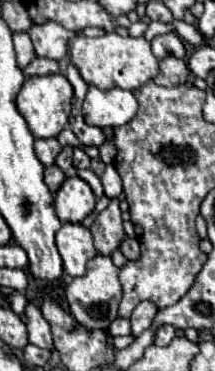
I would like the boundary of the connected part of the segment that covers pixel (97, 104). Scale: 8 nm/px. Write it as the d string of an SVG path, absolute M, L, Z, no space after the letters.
M89 86L83 102L83 118L89 126L117 128L127 124L137 114L137 100L133 92L123 88L99 90Z

